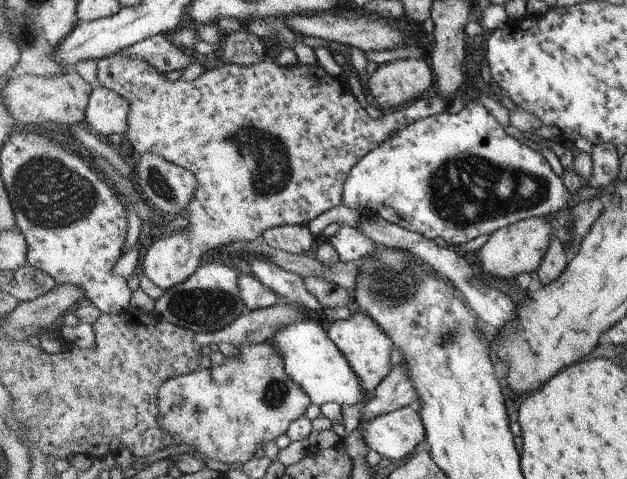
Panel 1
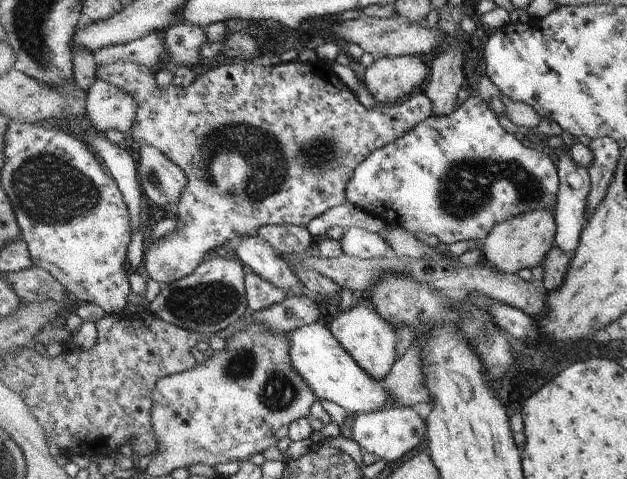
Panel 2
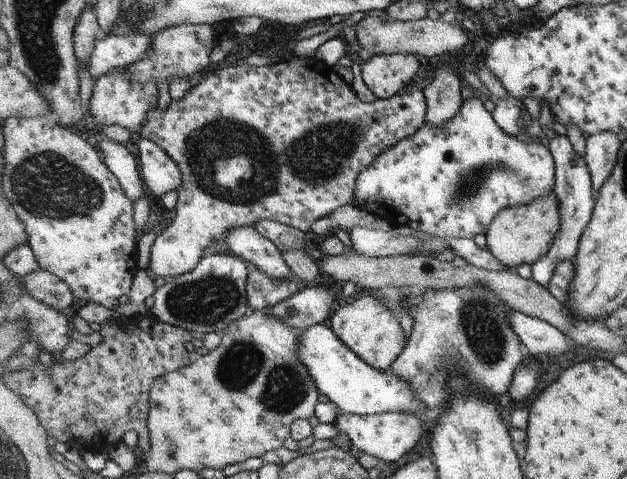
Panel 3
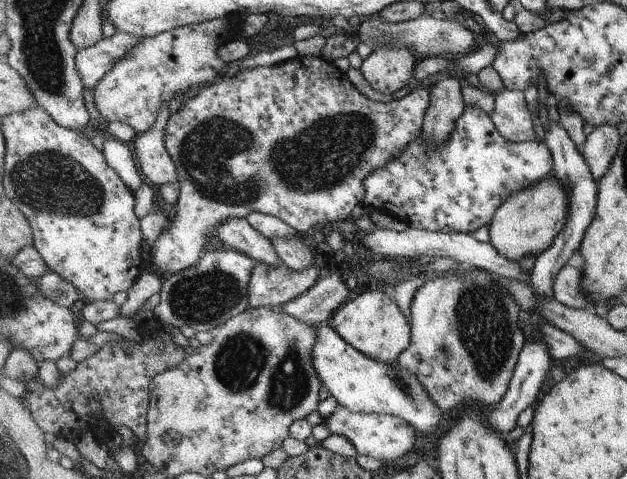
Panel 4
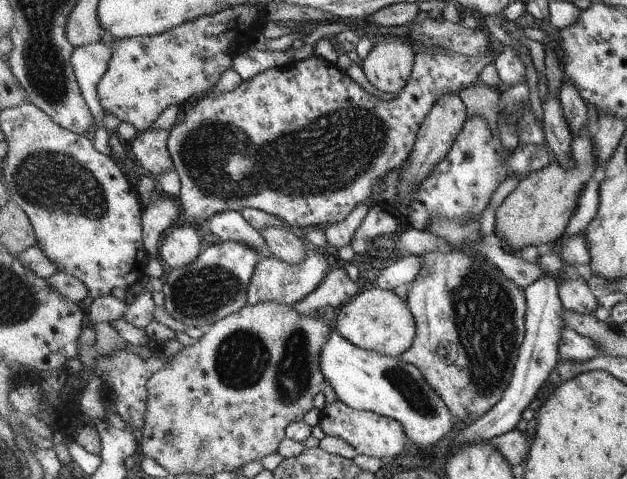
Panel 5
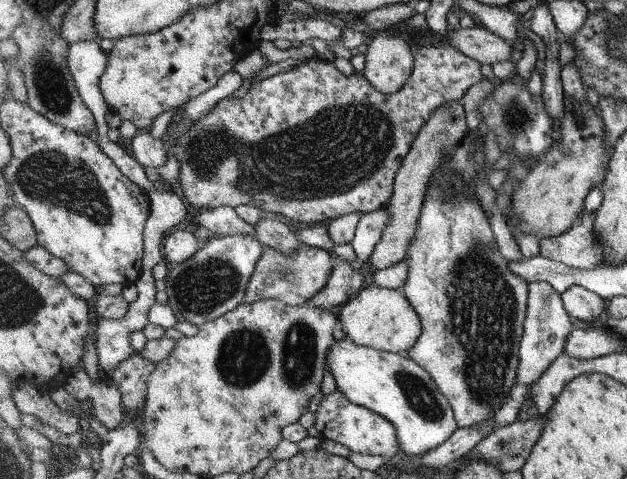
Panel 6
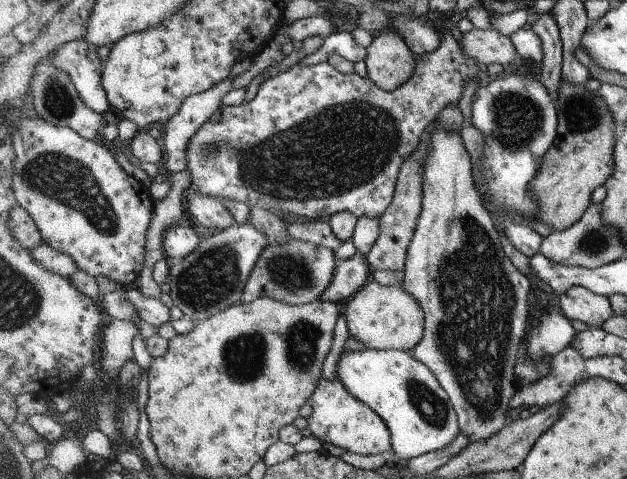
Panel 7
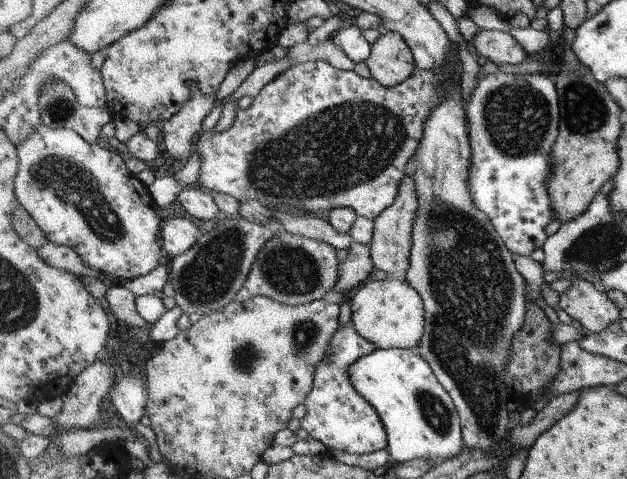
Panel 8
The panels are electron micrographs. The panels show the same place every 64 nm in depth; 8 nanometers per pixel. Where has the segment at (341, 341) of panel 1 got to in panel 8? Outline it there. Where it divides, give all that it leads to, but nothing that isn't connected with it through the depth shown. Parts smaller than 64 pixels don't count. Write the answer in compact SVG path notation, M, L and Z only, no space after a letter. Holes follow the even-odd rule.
M403 277L368 280L350 296L350 324L378 349L410 349L418 345L426 328L426 306L417 290Z

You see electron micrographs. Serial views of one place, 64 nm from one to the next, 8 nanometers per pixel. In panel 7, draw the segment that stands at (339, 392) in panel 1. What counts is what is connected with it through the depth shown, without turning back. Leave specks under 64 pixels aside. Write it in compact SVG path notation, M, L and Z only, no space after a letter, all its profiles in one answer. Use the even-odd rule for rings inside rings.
M345 349L336 364L337 378L357 399L366 403L390 427L393 452L400 458L416 458L420 455L446 449L459 436L458 414L447 391L423 362L414 358L409 351L390 349L387 351L369 349Z

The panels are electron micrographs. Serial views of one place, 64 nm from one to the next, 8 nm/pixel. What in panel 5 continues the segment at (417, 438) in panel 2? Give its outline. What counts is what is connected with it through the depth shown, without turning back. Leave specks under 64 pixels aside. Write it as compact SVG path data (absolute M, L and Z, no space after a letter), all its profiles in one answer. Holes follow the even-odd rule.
M337 400L322 410L319 426L328 436L338 436L351 444L358 455L389 460L398 456L409 444L409 438L401 422L370 411L359 411Z

